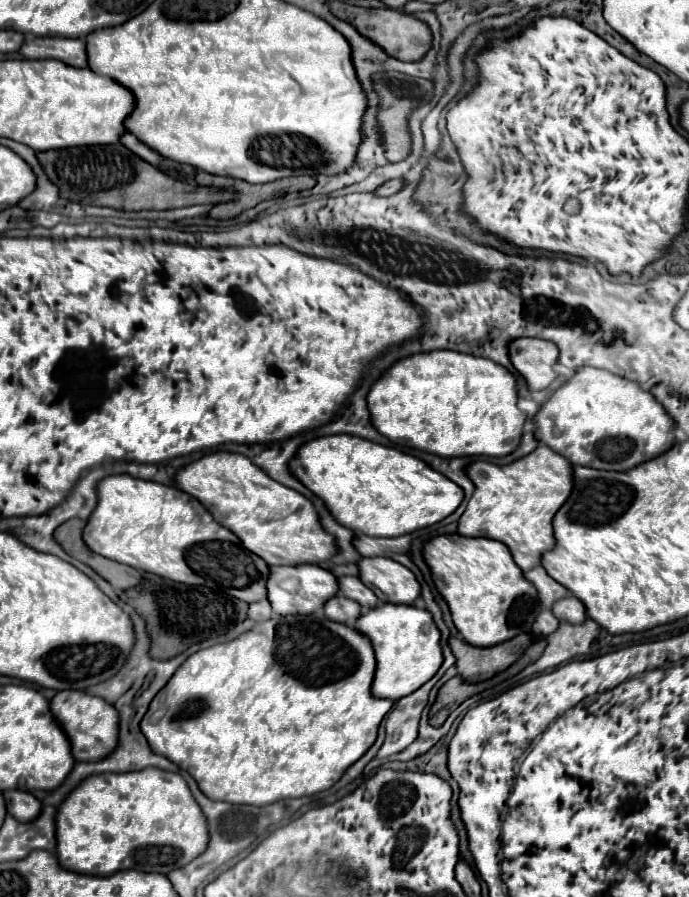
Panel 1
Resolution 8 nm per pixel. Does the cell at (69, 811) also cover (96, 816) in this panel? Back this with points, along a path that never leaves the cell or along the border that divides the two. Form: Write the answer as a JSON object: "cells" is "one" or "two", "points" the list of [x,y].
{"cells":"one","points":[[70,816]]}

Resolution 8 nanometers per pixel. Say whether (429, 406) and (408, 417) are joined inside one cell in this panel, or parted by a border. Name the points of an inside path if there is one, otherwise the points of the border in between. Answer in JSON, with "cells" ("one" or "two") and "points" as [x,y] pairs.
{"cells":"one","points":[[419,403],[412,419]]}

